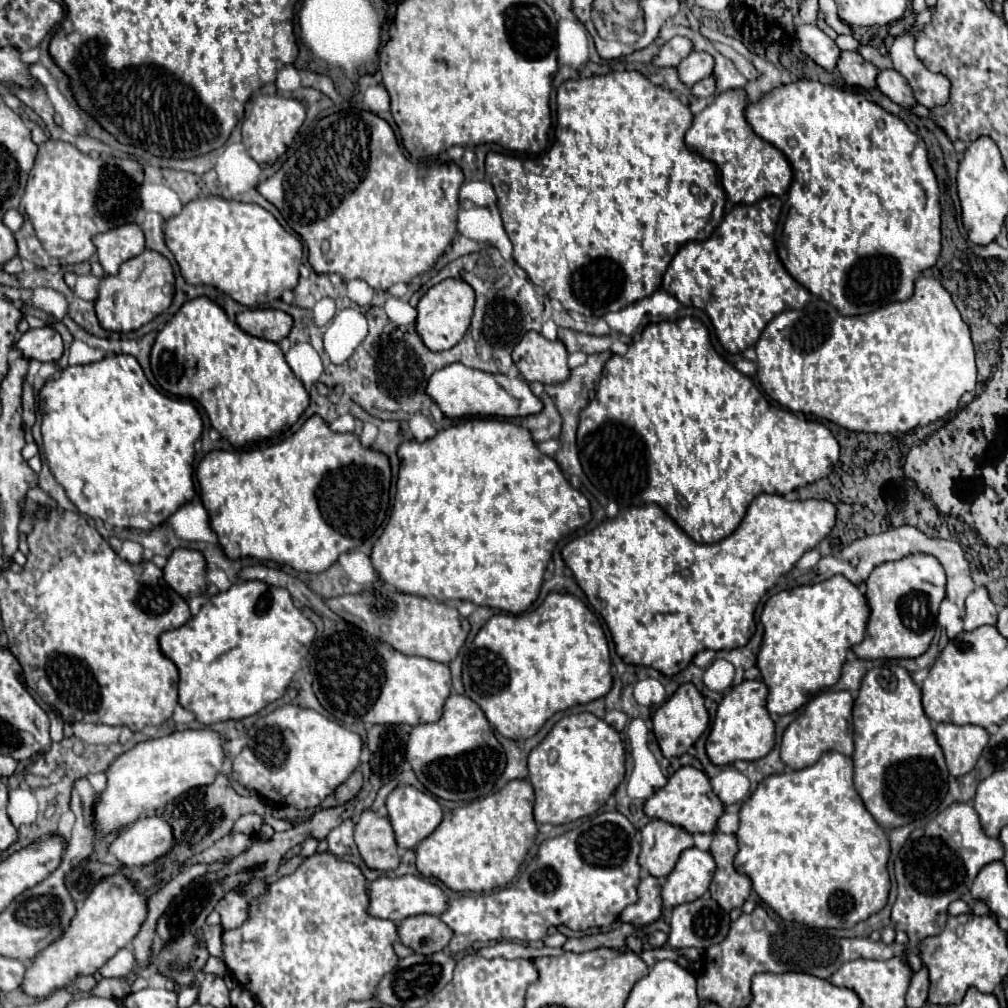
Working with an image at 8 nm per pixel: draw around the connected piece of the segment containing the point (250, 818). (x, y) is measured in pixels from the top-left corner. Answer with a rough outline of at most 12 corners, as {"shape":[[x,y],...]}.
{"shape":[[242,815],[234,831],[258,833],[262,827],[260,815]]}

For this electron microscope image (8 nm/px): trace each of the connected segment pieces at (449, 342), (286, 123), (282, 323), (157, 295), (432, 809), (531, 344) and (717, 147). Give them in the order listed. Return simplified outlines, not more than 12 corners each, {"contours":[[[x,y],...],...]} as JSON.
{"contours":[[[444,279],[418,301],[416,331],[430,351],[470,327],[474,289]],[[258,95],[242,123],[250,157],[286,153],[306,109],[282,95]],[[248,309],[236,323],[250,335],[282,341],[292,317],[278,309]],[[146,249],[100,281],[96,315],[134,331],[170,307],[174,271]],[[410,785],[388,799],[400,849],[442,821],[436,797]],[[528,331],[512,351],[526,381],[566,381],[568,351]],[[744,89],[694,115],[686,145],[732,203],[784,195],[792,167],[752,131]]]}

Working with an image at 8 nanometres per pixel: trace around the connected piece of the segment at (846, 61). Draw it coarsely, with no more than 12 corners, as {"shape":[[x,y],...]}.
{"shape":[[840,51],[838,73],[848,85],[876,87],[878,67],[856,51]]}

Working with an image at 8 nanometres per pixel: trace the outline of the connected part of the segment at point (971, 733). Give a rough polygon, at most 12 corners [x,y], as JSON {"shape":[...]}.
{"shape":[[938,723],[948,771],[970,773],[988,745],[978,725]]}

